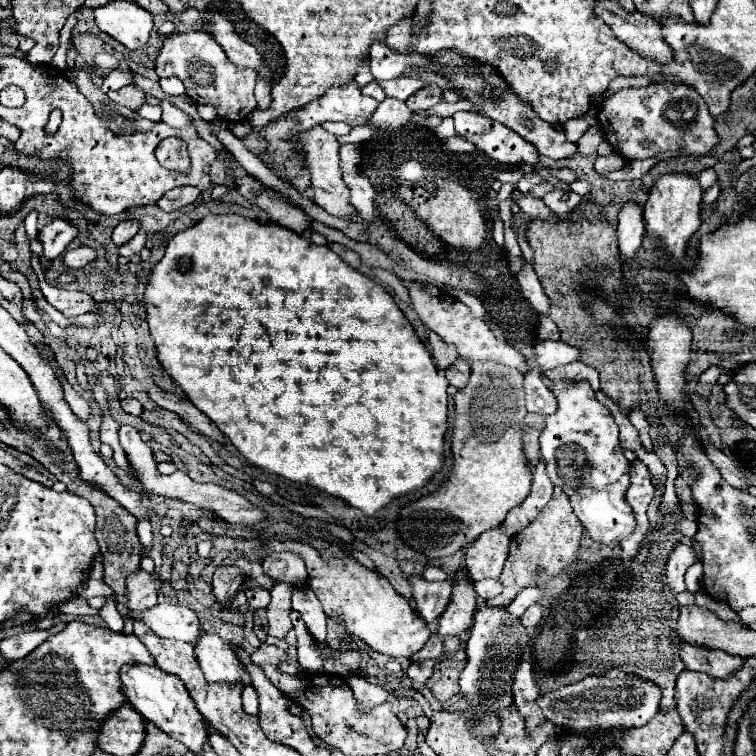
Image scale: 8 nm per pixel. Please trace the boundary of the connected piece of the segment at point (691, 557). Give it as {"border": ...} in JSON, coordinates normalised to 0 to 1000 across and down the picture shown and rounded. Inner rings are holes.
{"border":[[[901,718],[882,742],[882,771],[890,779],[890,787],[906,782],[906,755],[922,742],[919,729],[914,721]]]}

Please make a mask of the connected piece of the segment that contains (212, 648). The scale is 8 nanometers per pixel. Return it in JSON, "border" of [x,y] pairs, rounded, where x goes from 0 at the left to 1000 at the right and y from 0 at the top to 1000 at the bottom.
{"border":[[[271,835],[263,840],[258,851],[258,869],[276,903],[319,901],[321,880],[316,877],[306,853],[298,851],[284,835]]]}

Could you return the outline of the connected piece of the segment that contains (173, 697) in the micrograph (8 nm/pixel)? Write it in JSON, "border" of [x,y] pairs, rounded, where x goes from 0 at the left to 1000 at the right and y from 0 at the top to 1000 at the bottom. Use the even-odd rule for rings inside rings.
{"border":[[[163,880],[157,885],[157,898],[160,914],[176,938],[181,938],[194,954],[205,956],[229,978],[245,983],[255,996],[263,996],[263,991],[274,983],[271,951],[258,938],[258,930],[253,927],[253,919],[247,917],[242,901],[205,880]]]}

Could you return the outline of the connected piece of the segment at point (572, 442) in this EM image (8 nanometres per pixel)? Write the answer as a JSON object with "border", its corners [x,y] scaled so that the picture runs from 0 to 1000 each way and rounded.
{"border":[[[776,504],[734,507],[731,520],[737,522],[739,541],[734,549],[726,549],[724,565],[713,578],[716,607],[724,615],[726,634],[750,652],[761,681],[784,716],[803,721],[819,718],[821,710],[835,708],[840,700],[840,681],[827,663],[832,610],[824,604],[816,562],[808,546],[787,528],[787,517]]]}

